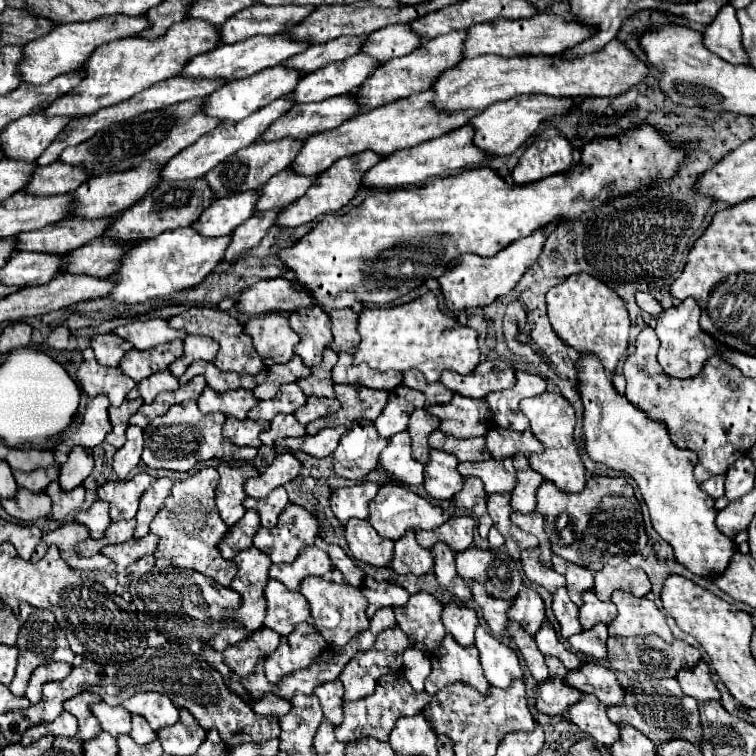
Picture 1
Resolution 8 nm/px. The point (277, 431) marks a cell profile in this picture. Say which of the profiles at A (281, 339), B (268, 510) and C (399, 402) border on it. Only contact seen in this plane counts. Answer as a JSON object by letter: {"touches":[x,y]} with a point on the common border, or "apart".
{"A":"apart","B":"apart","C":"apart"}

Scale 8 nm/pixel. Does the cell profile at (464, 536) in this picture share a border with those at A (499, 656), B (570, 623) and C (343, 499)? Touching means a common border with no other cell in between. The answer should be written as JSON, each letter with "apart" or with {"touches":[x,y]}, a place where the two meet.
{"A":"apart","B":"apart","C":"apart"}

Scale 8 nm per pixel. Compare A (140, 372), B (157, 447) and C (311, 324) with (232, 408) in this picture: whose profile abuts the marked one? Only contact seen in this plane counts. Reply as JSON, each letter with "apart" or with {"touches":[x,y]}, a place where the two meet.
{"A":"apart","B":{"touches":[210,412]},"C":"apart"}

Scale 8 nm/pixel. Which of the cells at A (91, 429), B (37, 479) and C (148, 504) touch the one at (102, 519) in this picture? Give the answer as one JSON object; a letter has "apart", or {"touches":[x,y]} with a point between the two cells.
{"A":"apart","B":"apart","C":"apart"}

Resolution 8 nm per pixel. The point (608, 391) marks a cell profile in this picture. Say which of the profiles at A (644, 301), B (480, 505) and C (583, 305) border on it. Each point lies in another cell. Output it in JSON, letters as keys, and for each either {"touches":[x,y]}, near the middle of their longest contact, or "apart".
{"A":"apart","B":"apart","C":{"touches":[599,360]}}

